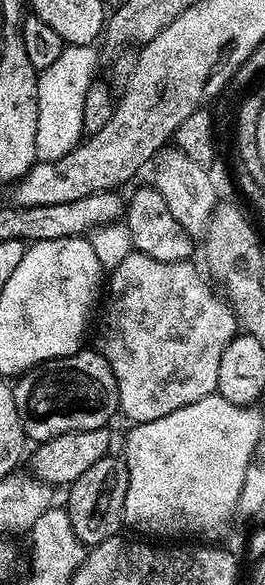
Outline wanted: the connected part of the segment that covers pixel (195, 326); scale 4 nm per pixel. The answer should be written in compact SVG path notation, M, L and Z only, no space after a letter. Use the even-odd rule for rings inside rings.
M132 251L118 266L109 270L108 288L105 290L104 300L101 302L100 312L96 317L96 325L98 321L98 345L96 344L96 349L108 363L108 367L112 367L112 375L116 375L118 407L121 416L127 417L127 422L137 423L139 421L151 421L152 419L164 419L164 415L172 415L172 411L176 411L180 407L188 407L188 403L196 403L196 399L204 399L218 388L216 371L220 371L220 355L224 353L224 347L228 345L230 340L238 336L240 326L237 317L234 316L234 310L225 300L220 297L218 299L214 295L213 291L206 286L207 278L203 276L200 269L200 274L198 274L197 267L190 264L194 263L189 260L161 261L160 259L152 259L152 255Z

